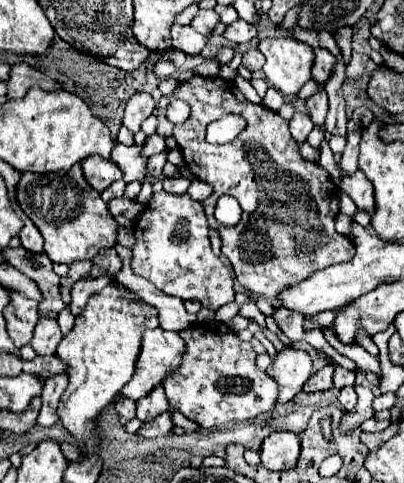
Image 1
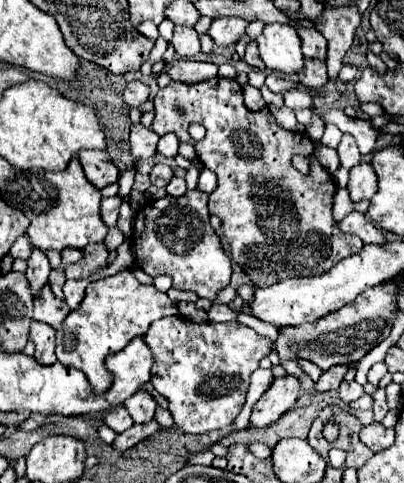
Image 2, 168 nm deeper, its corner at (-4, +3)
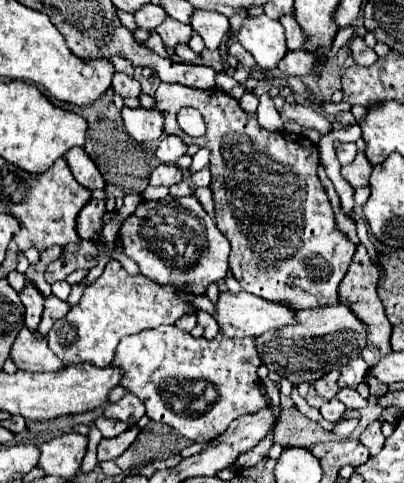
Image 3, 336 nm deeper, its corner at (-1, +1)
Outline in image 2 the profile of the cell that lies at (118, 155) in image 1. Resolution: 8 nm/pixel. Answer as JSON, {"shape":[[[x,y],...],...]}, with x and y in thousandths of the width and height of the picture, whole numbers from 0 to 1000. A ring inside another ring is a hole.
{"shape":[[[349,255],[324,263],[324,321],[339,333],[369,333],[389,321],[384,304],[389,304],[394,280],[374,267],[374,263],[354,263]]]}

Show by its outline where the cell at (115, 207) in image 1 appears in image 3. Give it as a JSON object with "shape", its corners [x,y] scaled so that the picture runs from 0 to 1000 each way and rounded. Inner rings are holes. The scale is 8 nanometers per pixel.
{"shape":[[[223,412],[198,437],[193,470],[198,470],[198,491],[213,499],[233,499],[233,491],[252,478],[252,445],[262,441],[262,416]]]}

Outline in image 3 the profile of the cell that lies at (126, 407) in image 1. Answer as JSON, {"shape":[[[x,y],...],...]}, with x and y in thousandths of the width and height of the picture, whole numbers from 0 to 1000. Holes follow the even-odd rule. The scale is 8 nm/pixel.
{"shape":[[[248,863],[238,872],[238,884],[252,892],[257,905],[287,905],[317,888],[317,880],[307,872],[287,872],[287,867],[267,867],[267,863]]]}

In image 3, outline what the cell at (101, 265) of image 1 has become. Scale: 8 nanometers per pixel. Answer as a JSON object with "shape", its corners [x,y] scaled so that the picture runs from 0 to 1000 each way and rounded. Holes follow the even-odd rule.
{"shape":[[[208,499],[208,503],[183,503],[158,511],[158,528],[129,545],[114,561],[114,582],[129,590],[139,582],[163,578],[178,561],[188,557],[228,557],[238,549],[243,536],[243,516],[233,507],[233,499]]]}

